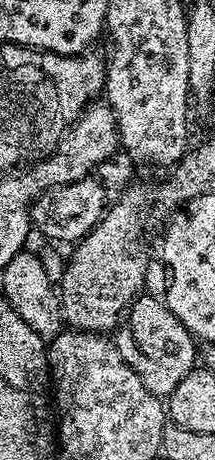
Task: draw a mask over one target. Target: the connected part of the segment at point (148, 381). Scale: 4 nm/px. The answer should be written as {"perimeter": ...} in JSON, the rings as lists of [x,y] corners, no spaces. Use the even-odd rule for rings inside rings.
{"perimeter":[[[142,295],[129,306],[127,320],[123,329],[129,333],[118,332],[115,340],[121,354],[125,356],[134,371],[143,379],[143,387],[155,396],[167,399],[175,387],[179,387],[179,379],[195,368],[199,361],[198,342],[193,334],[179,323],[179,319],[168,311],[163,311],[160,296]]]}

